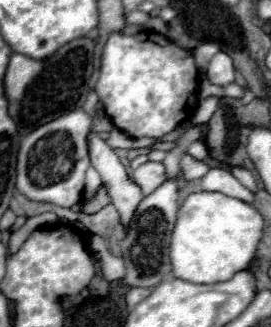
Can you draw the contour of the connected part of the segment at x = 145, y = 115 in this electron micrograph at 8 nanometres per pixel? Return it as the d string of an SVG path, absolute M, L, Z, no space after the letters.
M111 33L99 67L95 93L107 117L129 137L163 137L189 119L197 97L197 65L191 49L183 49L159 33L123 35Z

